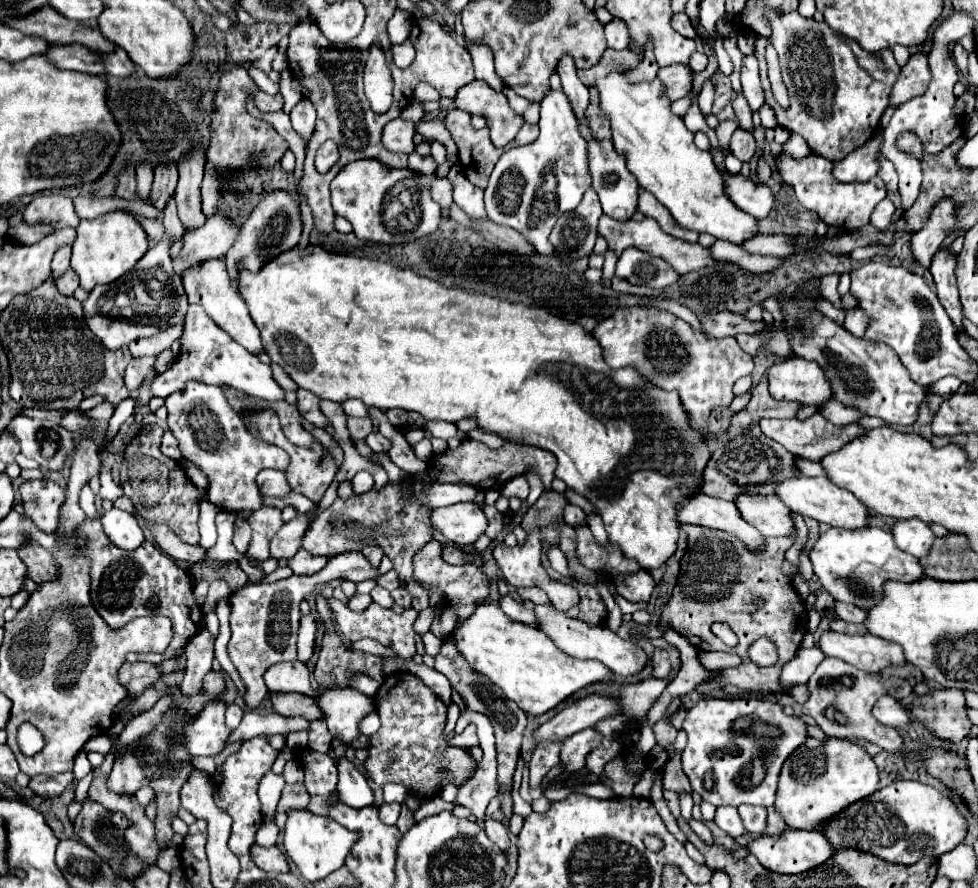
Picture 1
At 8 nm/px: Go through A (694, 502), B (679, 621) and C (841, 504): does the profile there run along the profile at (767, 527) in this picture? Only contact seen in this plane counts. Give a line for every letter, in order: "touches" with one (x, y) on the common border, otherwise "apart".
A: touches (746, 521)
B: touches (779, 536)
C: touches (783, 503)

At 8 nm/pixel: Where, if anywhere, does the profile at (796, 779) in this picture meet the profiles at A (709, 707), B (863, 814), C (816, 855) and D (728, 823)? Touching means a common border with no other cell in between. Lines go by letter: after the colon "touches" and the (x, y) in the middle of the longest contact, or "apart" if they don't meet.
A: touches (781, 768)
B: touches (845, 807)
C: touches (801, 829)
D: apart

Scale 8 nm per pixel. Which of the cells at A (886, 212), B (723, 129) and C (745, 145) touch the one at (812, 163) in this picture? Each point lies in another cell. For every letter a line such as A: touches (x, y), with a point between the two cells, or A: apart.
A: touches (875, 207)
B: apart
C: apart

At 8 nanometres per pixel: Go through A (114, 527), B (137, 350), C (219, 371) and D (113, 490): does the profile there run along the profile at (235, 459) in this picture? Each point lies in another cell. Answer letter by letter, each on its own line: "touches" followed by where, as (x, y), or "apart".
A: apart
B: apart
C: touches (195, 382)
D: apart

